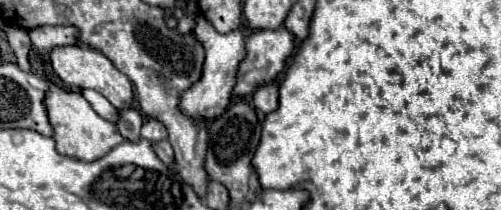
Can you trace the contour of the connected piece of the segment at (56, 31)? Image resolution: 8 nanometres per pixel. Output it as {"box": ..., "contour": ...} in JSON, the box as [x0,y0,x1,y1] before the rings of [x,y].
{"box":[29,26,77,50],"contour":[[[43,26],[29,32],[31,42],[39,50],[53,50],[67,44],[77,44],[77,30],[73,26]]]}

